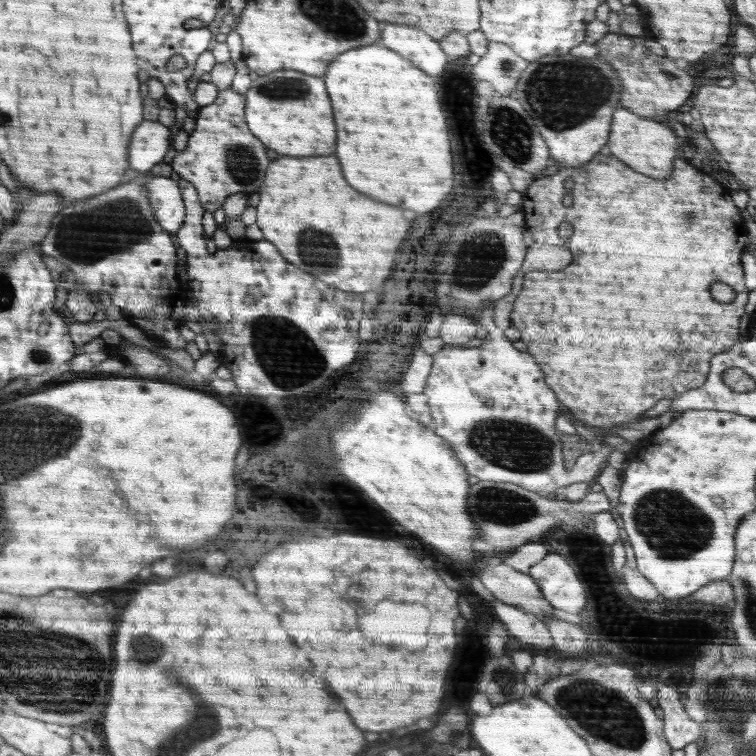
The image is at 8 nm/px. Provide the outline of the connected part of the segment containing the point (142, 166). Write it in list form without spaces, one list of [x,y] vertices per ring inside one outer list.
[[[144,121],[136,128],[132,144],[128,144],[130,174],[148,173],[168,152],[168,128],[158,121]]]

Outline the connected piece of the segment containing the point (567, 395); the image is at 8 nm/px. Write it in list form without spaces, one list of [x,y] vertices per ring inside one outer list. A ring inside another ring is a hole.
[[[598,152],[592,160],[576,168],[560,168],[556,174],[534,178],[526,188],[522,200],[524,200],[521,208],[524,224],[532,234],[533,240],[548,245],[566,246],[572,252],[572,262],[560,272],[538,269],[524,274],[519,281],[520,292],[510,312],[510,326],[520,331],[520,340],[526,344],[527,351],[535,357],[540,368],[544,368],[544,376],[548,376],[548,384],[556,388],[556,396],[560,396],[560,402],[564,404],[570,418],[588,427],[596,426],[606,433],[612,433],[619,424],[636,422],[636,418],[648,408],[652,408],[658,400],[674,398],[678,394],[682,395],[686,391],[700,388],[704,382],[707,382],[706,376],[710,374],[710,358],[718,352],[724,352],[726,348],[737,348],[741,344],[740,332],[744,332],[744,328],[740,328],[740,320],[748,316],[748,296],[752,296],[752,292],[748,291],[748,272],[744,272],[744,252],[748,252],[747,216],[745,209],[740,208],[740,204],[736,204],[736,196],[731,195],[728,183],[720,184],[712,175],[704,171],[703,167],[697,168],[696,164],[692,164],[692,157],[682,159],[680,155],[676,155],[670,177],[660,180],[642,176],[640,172],[615,156]],[[566,180],[574,180],[572,190],[567,190],[564,186]],[[566,196],[572,198],[570,206],[564,206],[562,203]],[[562,224],[570,224],[574,228],[574,234],[566,242],[558,236],[558,228]],[[714,280],[722,280],[728,286],[732,286],[736,290],[736,300],[730,304],[714,302],[712,296],[708,294],[708,288]]]

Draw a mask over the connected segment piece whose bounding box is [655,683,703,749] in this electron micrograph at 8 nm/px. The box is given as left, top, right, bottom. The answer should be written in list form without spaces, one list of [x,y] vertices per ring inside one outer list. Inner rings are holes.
[[[666,683],[664,686],[657,689],[655,696],[658,698],[658,706],[664,711],[664,738],[671,748],[683,749],[686,744],[695,742],[701,737],[703,734],[702,724],[696,723],[686,711],[684,711],[683,690],[670,683]]]

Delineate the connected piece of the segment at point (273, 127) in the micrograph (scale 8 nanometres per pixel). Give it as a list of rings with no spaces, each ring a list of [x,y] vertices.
[[[280,69],[256,78],[244,95],[248,128],[264,140],[264,146],[288,156],[328,156],[336,152],[336,128],[322,78]]]

